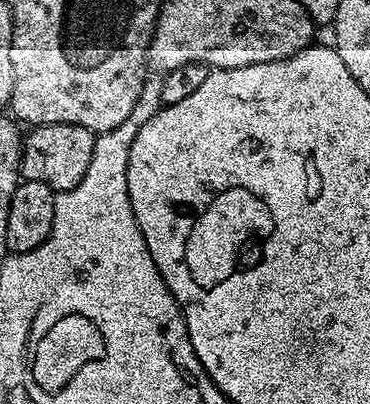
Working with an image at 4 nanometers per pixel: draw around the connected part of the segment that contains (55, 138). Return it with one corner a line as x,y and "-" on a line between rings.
49,124
36,126
30,131
31,135
23,138
23,159
19,161
19,173
28,182
49,184
53,191
71,190
89,172
89,162
93,160
93,148
97,135
89,128
81,128
77,124

